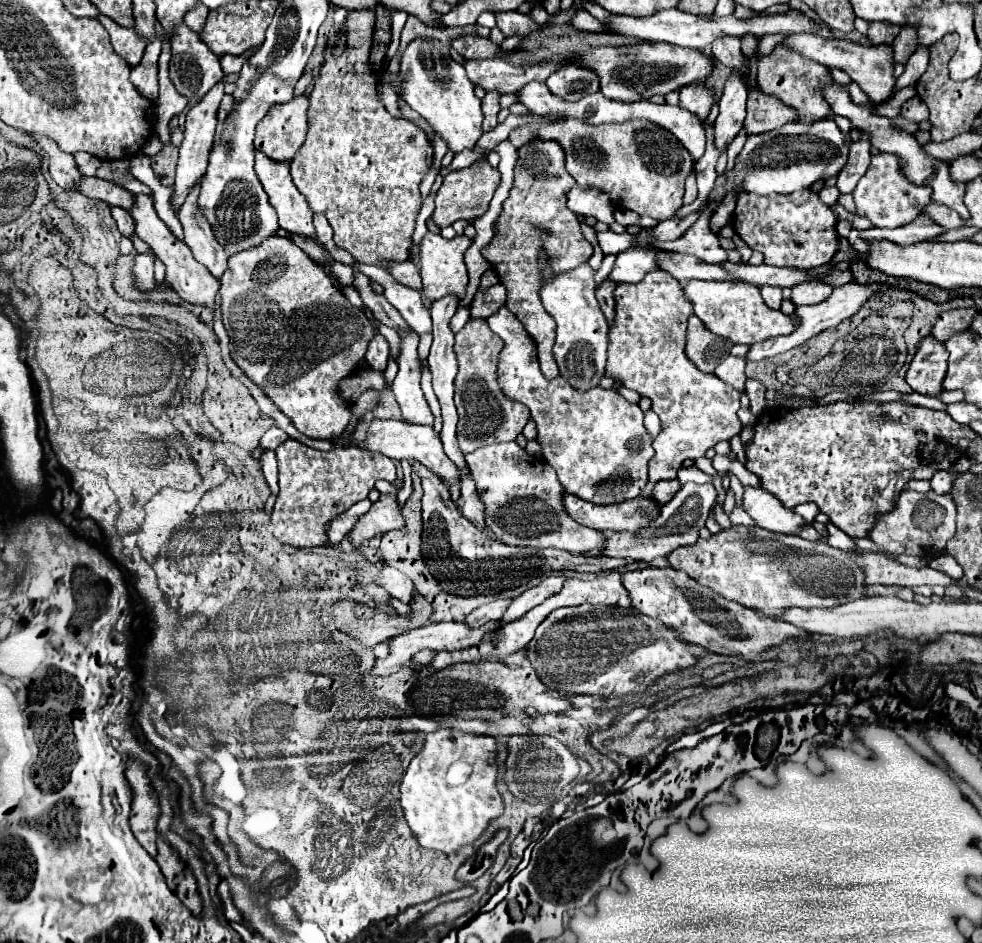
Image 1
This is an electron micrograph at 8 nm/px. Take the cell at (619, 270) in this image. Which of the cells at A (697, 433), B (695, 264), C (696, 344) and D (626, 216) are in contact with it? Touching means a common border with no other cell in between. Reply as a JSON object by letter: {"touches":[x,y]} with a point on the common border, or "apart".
{"A":{"touches":[640,280]},"B":{"touches":[658,258]},"C":"apart","D":"apart"}

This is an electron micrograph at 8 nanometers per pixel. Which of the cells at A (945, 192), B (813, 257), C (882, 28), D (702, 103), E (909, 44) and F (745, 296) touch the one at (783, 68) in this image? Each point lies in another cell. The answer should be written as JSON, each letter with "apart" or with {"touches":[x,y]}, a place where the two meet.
{"A":{"touches":[824,98]},"B":"apart","C":"apart","D":"apart","E":"apart","F":"apart"}

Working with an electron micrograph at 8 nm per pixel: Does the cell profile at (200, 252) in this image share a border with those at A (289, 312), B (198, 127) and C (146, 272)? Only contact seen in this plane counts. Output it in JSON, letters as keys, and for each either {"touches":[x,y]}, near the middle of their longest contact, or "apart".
{"A":{"touches":[226,267]},"B":{"touches":[186,198]},"C":"apart"}

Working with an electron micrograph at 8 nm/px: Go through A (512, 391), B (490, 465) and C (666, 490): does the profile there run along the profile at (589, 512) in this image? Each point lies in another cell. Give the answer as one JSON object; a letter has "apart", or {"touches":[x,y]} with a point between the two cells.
{"A":{"touches":[602,504]},"B":{"touches":[577,520]},"C":{"touches":[652,499]}}

